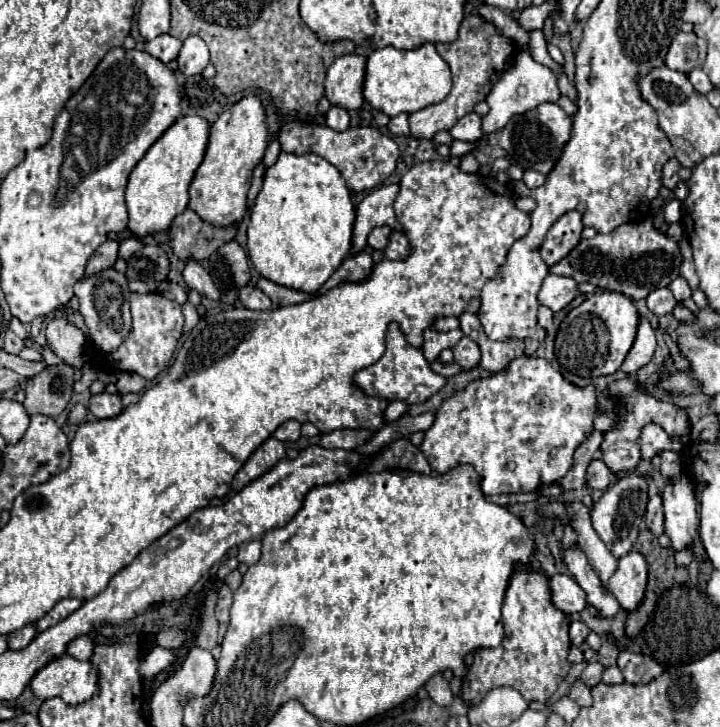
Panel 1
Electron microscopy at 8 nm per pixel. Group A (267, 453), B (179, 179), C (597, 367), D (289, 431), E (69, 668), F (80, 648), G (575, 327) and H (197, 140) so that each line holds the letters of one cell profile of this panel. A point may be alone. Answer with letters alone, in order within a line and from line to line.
A
B H
C G
D
E
F

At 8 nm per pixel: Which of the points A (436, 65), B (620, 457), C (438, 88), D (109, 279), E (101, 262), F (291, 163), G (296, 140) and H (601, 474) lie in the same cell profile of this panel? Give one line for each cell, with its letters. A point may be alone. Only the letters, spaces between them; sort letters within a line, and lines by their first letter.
A C
B
D
E
F
G
H

